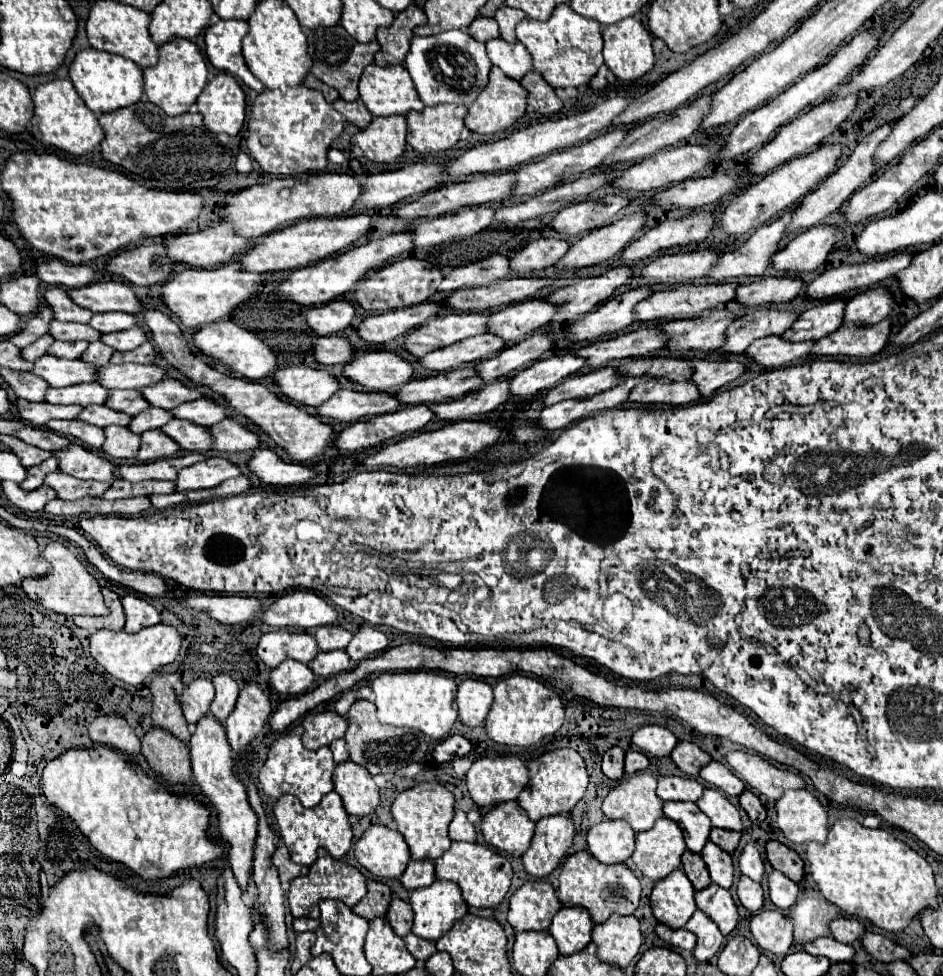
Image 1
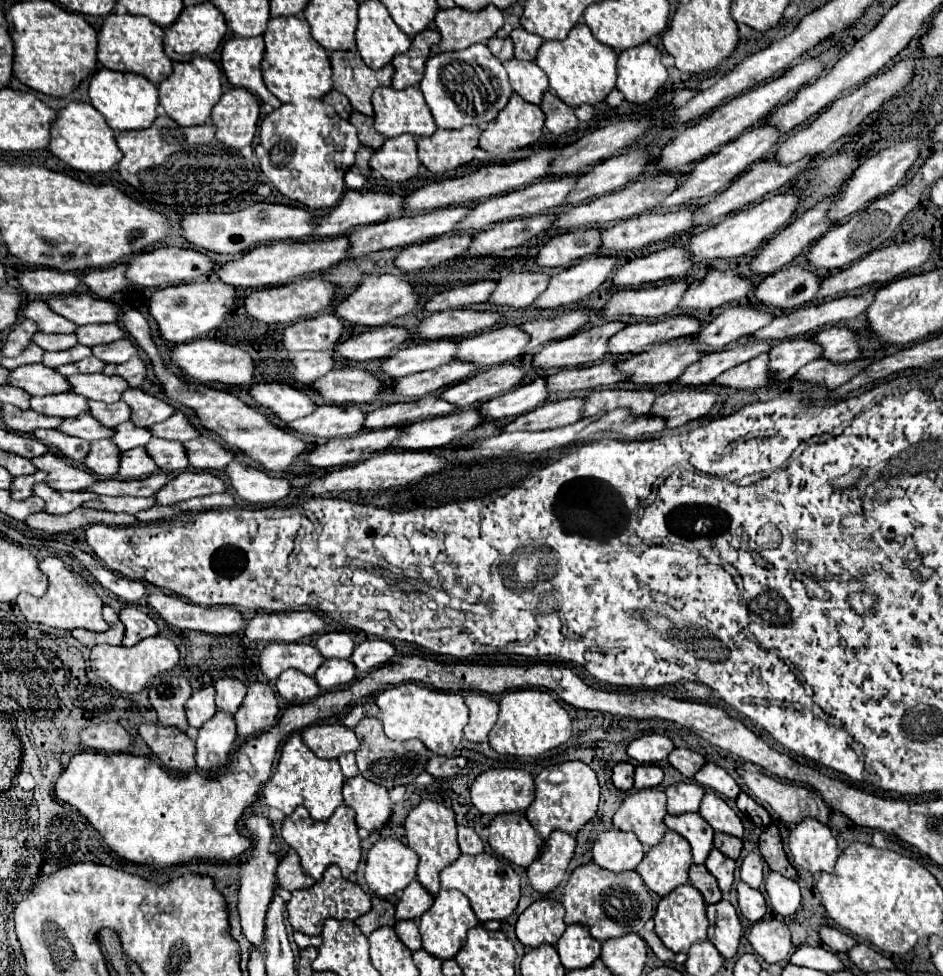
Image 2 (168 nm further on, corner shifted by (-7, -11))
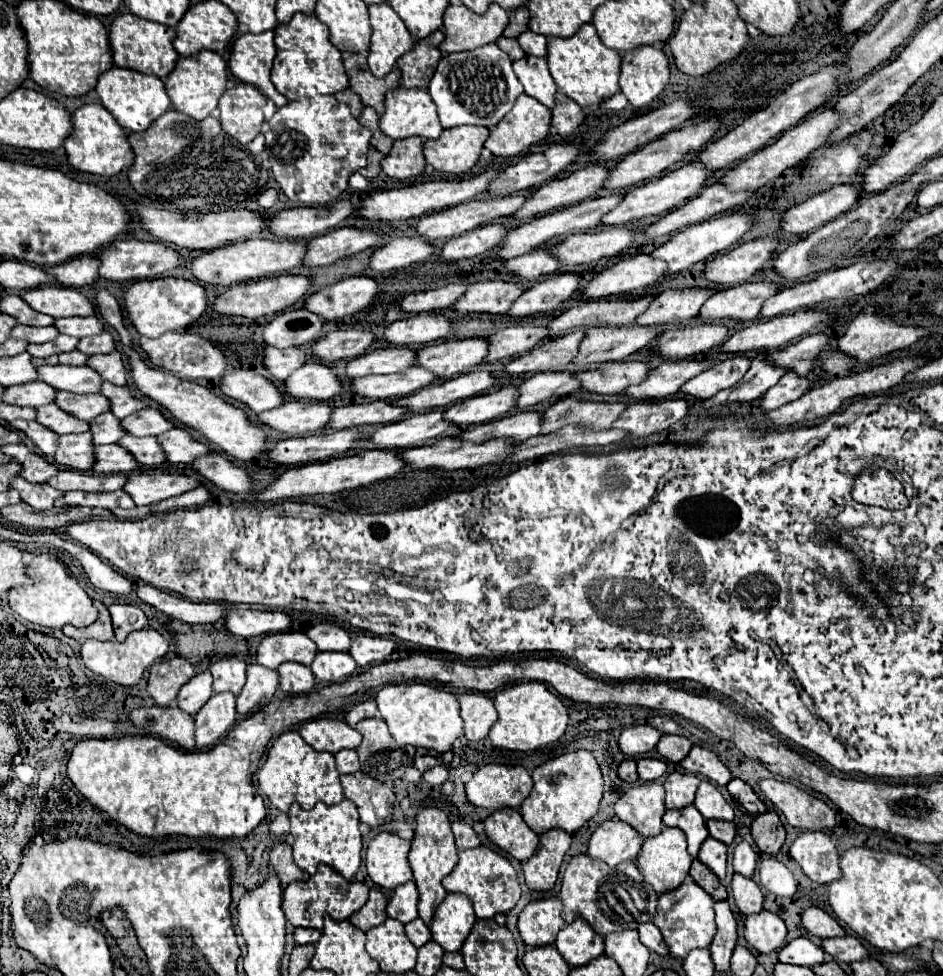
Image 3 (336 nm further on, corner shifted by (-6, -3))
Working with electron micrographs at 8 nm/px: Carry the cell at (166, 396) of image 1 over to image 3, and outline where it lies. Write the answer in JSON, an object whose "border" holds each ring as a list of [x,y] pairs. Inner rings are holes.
{"border":[[[104,382],[102,384],[102,396],[106,396],[110,400],[110,412],[118,420],[122,420],[122,418],[126,418],[126,416],[144,408],[144,404],[140,400],[136,400],[128,394],[126,386],[114,386],[114,384]]]}

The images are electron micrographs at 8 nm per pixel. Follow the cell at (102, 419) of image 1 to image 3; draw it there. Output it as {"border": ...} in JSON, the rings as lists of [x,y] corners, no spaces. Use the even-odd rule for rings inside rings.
{"border":[[[46,404],[42,408],[36,408],[36,422],[50,428],[56,434],[78,434],[90,430],[86,422],[76,420],[74,416],[62,412],[56,404]]]}

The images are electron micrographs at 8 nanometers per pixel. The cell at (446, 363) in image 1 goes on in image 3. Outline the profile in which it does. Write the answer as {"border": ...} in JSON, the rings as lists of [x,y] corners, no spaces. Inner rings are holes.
{"border":[[[406,368],[398,374],[386,374],[386,376],[366,376],[352,380],[352,394],[358,394],[362,398],[370,400],[392,400],[408,396],[416,390],[422,390],[436,378],[426,372],[424,368]]]}

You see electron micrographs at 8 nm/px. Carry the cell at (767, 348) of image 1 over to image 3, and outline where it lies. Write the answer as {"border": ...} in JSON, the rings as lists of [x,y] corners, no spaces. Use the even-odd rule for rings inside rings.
{"border":[[[732,356],[732,358],[724,360],[724,362],[718,362],[718,364],[710,366],[700,376],[690,378],[680,388],[680,392],[688,394],[688,396],[692,396],[696,400],[706,400],[706,398],[714,396],[716,392],[732,388],[734,384],[738,384],[744,378],[744,374],[748,372],[750,364],[752,364],[752,358]]]}

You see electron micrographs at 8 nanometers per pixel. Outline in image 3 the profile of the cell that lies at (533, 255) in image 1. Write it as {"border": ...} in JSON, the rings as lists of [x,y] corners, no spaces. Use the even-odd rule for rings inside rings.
{"border":[[[476,282],[466,288],[466,292],[458,298],[458,304],[454,304],[454,312],[460,314],[460,318],[476,312],[476,314],[504,314],[510,304],[524,292],[524,284],[520,282]]]}

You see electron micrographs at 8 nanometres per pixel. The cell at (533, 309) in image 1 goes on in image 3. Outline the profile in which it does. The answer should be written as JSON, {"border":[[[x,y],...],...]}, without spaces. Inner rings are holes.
{"border":[[[448,340],[416,350],[414,366],[426,368],[440,380],[460,376],[476,368],[486,356],[486,340]]]}

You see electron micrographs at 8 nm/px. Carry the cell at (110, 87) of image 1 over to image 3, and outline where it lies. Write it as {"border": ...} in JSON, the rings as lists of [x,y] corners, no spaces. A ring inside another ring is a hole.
{"border":[[[118,66],[100,74],[96,92],[98,92],[104,108],[116,118],[116,122],[122,128],[126,128],[130,132],[144,132],[146,128],[150,128],[150,124],[156,118],[160,118],[170,108],[170,98],[166,94],[164,82],[158,76],[138,74],[134,70],[126,70],[126,68],[118,68]]]}

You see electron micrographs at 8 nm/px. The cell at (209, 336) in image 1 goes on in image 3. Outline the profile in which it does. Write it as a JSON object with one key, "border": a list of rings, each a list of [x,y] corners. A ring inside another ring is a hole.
{"border":[[[164,332],[158,338],[146,338],[142,336],[138,346],[148,354],[148,360],[158,366],[164,368],[168,372],[178,374],[184,380],[198,380],[198,378],[206,378],[206,380],[220,380],[224,370],[226,370],[226,356],[208,340],[196,336],[196,334],[176,334],[176,332]]]}

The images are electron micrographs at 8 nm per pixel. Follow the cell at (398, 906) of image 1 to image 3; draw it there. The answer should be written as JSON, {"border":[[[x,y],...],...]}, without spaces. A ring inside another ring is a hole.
{"border":[[[416,918],[414,922],[408,922],[408,924],[406,924],[406,934],[408,934],[410,942],[412,942],[416,948],[420,948],[420,946],[424,946],[426,942],[432,940],[430,928],[428,928],[420,918]]]}

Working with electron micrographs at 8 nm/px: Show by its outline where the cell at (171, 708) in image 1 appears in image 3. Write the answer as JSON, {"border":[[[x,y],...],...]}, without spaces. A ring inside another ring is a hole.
{"border":[[[184,658],[158,660],[148,674],[148,694],[158,706],[172,706],[182,684],[194,678],[194,674],[194,666]]]}

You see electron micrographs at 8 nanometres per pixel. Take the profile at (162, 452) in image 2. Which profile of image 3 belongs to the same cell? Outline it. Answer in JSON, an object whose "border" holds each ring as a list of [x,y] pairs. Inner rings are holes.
{"border":[[[122,436],[122,448],[126,448],[126,452],[130,452],[134,456],[134,460],[138,460],[140,466],[144,468],[154,468],[158,464],[164,464],[164,454],[160,450],[160,444],[154,436],[150,438],[136,438],[136,436]]]}

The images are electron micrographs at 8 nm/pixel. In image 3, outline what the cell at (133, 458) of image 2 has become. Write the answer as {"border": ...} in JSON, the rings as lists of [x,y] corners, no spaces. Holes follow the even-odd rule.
{"border":[[[106,444],[106,446],[94,446],[94,468],[96,474],[126,474],[138,468],[138,462],[134,456],[130,456],[124,448],[118,444]]]}

